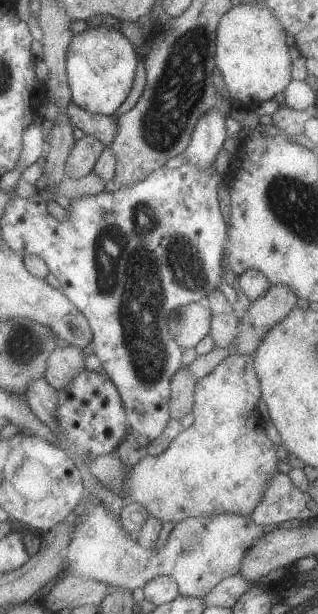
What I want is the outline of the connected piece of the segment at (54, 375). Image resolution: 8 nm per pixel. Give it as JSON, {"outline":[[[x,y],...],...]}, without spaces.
{"outline":[[[68,346],[56,348],[56,352],[50,358],[47,380],[58,390],[70,388],[72,380],[86,369],[86,355],[82,349]]]}

